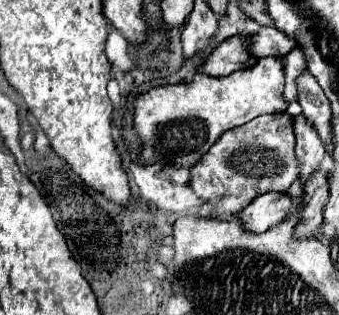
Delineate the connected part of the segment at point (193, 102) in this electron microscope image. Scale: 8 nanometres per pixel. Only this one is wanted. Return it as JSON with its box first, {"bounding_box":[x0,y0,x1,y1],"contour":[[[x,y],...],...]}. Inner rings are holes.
{"bounding_box":[135,58,289,166],"contour":[[[261,58],[257,66],[213,78],[197,72],[191,82],[159,86],[135,98],[135,130],[141,136],[141,160],[163,166],[195,166],[195,162],[231,128],[273,112],[285,112],[289,102],[283,98],[285,62],[283,58]]]}

